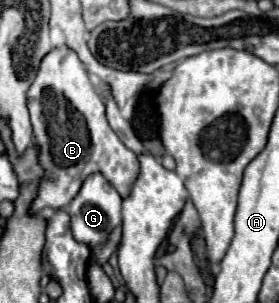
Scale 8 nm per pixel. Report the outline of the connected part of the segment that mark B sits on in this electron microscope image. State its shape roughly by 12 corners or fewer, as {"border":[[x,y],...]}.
{"border":[[72,48],[28,88],[44,170],[28,212],[64,208],[88,174],[122,194],[136,154]]}

